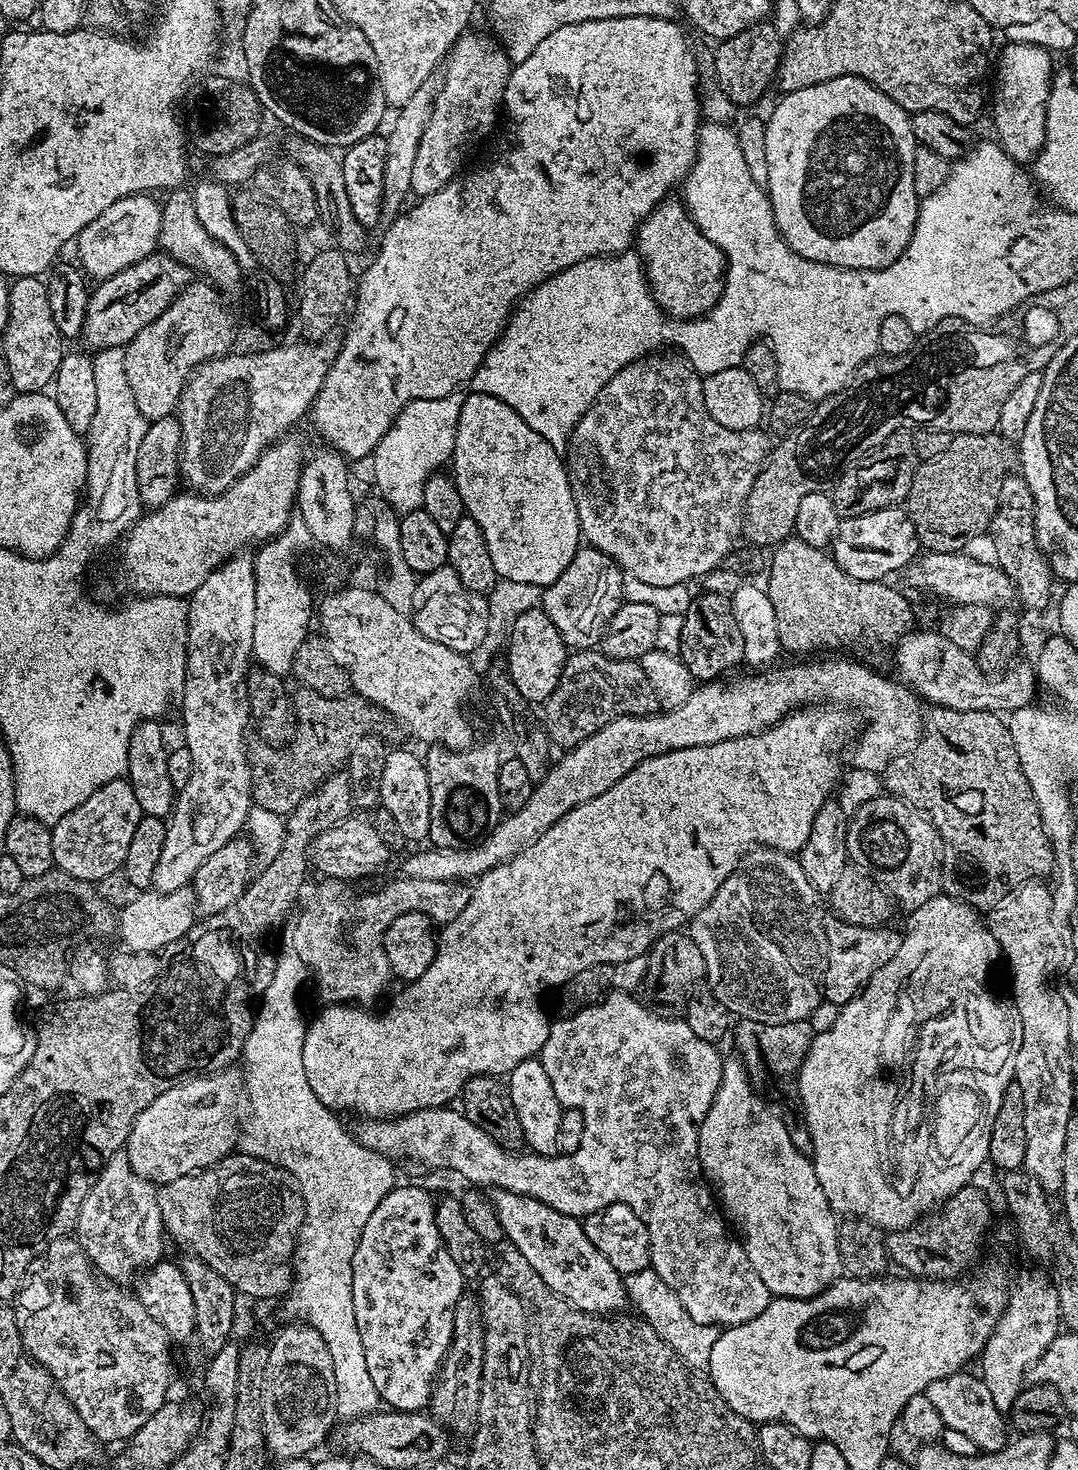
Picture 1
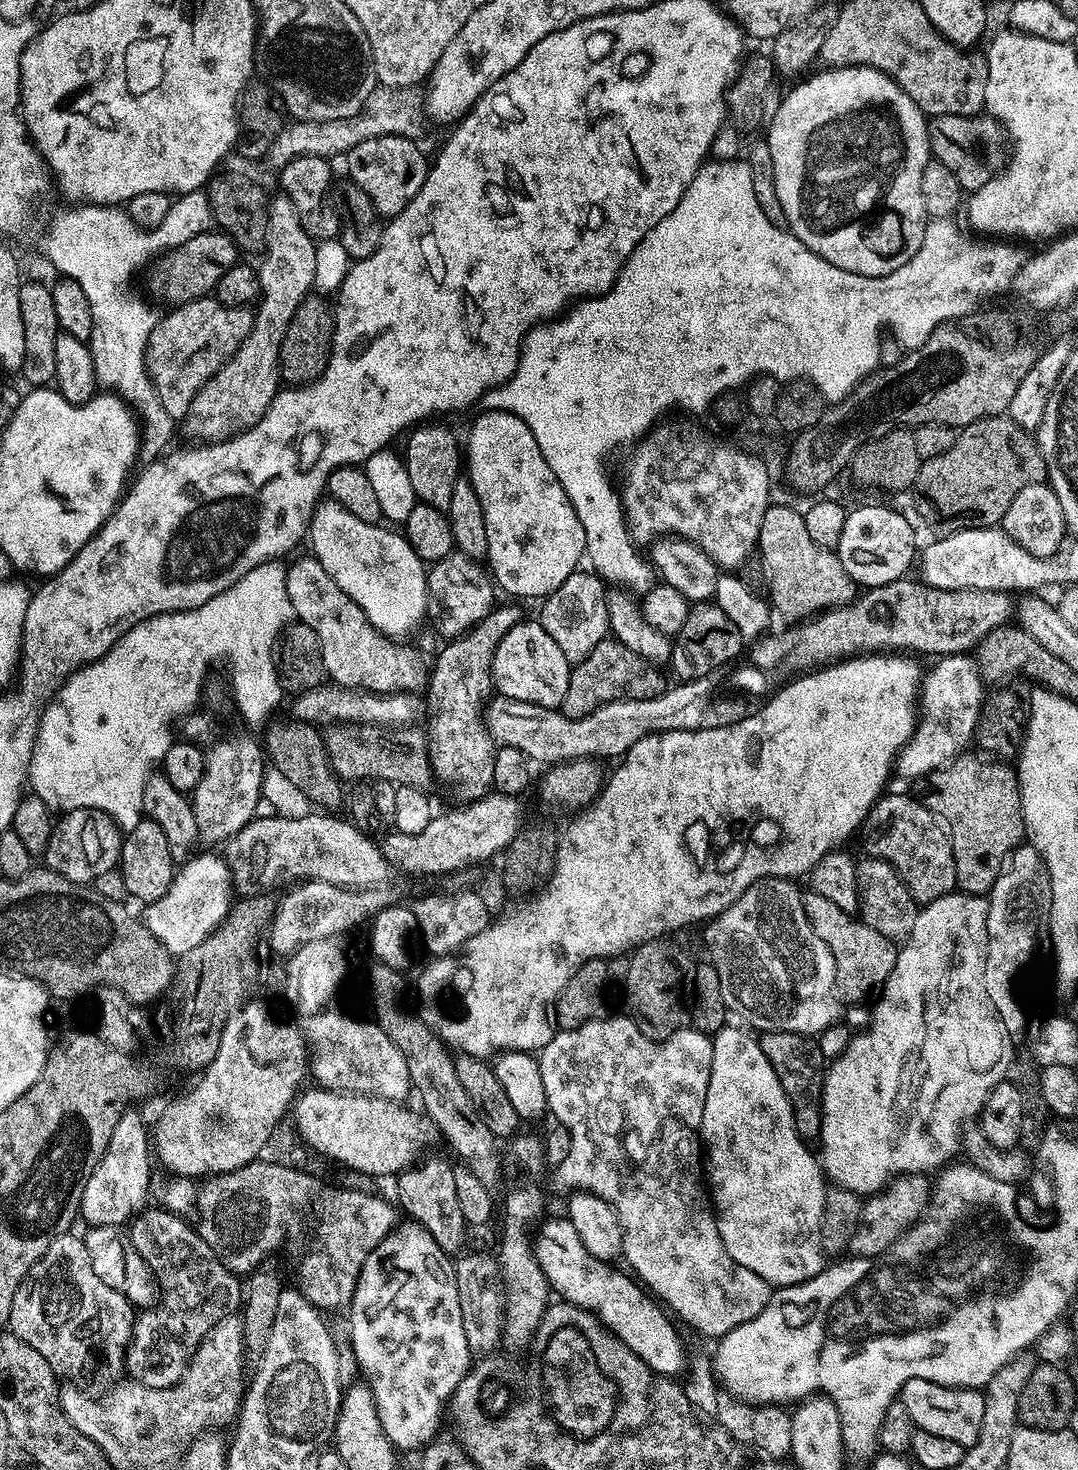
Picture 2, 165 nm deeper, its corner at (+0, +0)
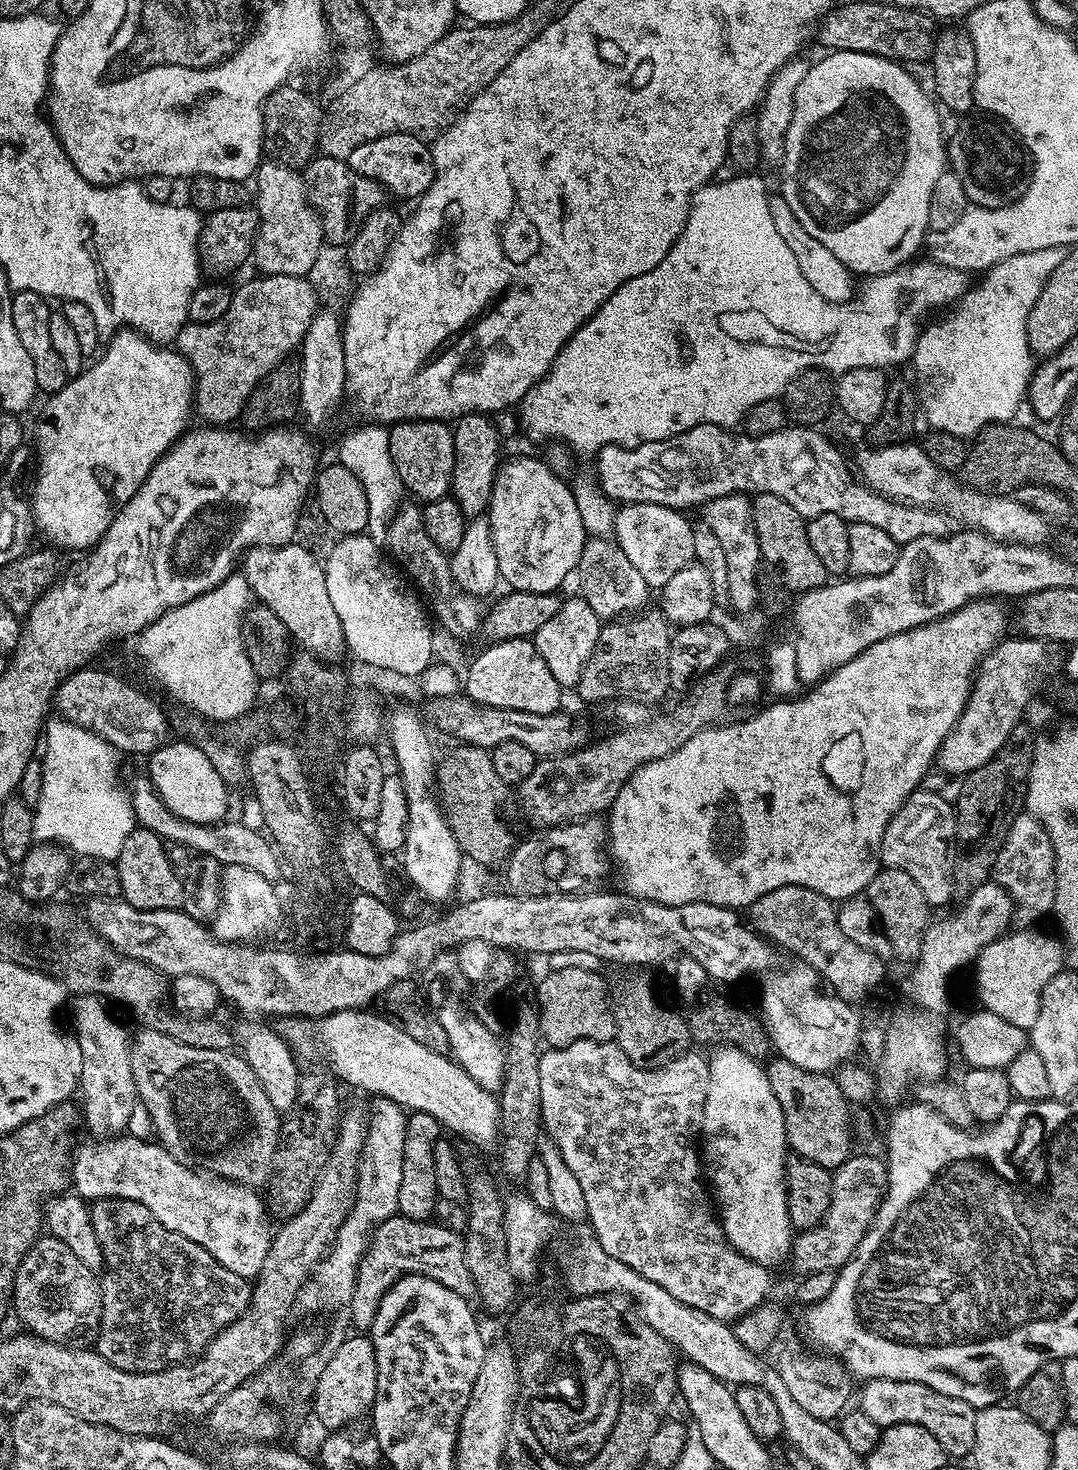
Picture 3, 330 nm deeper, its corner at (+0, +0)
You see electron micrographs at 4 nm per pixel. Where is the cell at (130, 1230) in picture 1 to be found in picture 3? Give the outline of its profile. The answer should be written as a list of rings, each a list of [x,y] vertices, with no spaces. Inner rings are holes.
[[[94,994],[73,995],[72,1028],[78,1046],[82,1050],[82,1074],[78,1096],[84,1099],[82,1120],[89,1128],[104,1138],[123,1133],[128,1119],[138,1112],[138,1097],[134,1086],[134,1070],[130,1066],[130,1032],[127,1032],[108,1013],[105,997]]]

